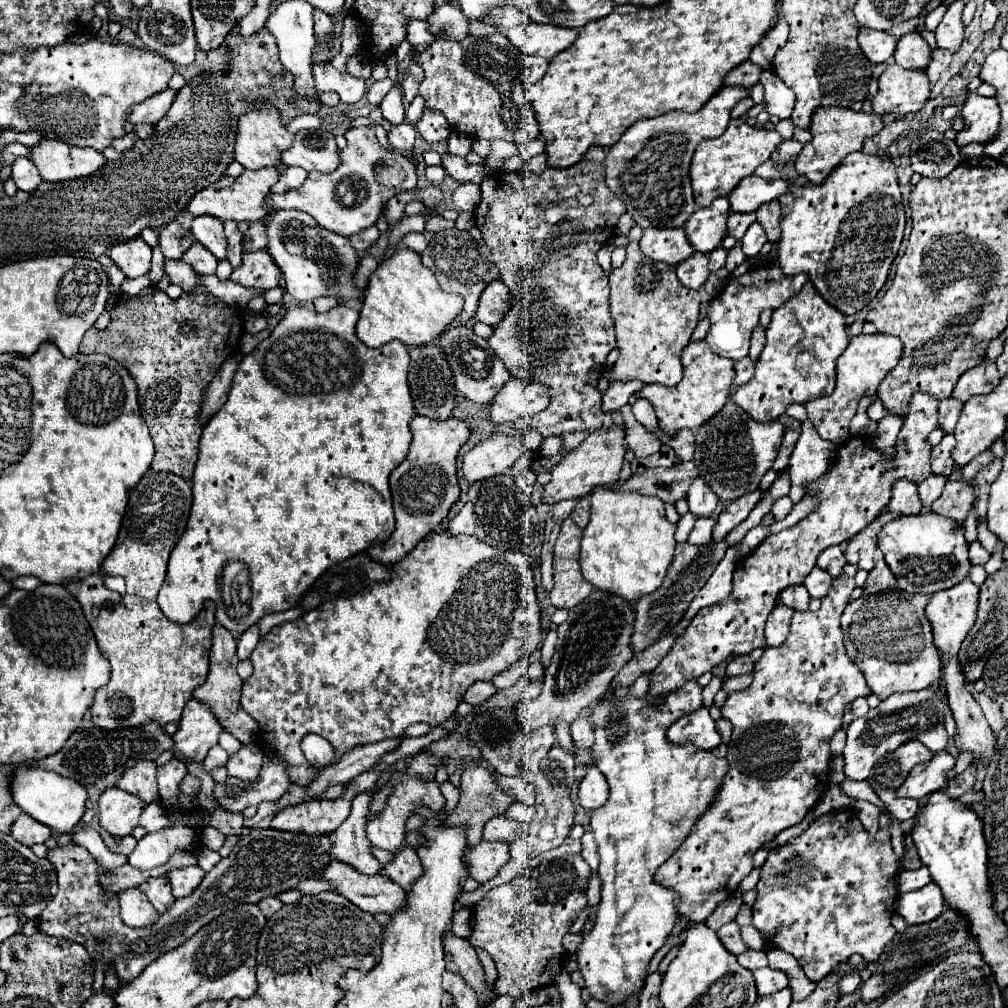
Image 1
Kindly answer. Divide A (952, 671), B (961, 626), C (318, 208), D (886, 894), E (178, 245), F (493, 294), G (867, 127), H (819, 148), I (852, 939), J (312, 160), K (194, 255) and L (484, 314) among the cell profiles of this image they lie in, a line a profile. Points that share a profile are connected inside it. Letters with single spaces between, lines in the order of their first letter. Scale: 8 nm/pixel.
A
B
C
D I
E
F L
G H
J
K

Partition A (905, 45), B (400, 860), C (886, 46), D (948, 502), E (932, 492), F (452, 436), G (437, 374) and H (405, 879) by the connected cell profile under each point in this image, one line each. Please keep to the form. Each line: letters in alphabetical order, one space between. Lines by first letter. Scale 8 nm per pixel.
A
B H
C
D
E
F
G

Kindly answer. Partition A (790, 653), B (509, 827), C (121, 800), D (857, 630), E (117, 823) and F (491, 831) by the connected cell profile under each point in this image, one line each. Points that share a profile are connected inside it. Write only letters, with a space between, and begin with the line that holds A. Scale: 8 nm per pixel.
A
B F
C E
D

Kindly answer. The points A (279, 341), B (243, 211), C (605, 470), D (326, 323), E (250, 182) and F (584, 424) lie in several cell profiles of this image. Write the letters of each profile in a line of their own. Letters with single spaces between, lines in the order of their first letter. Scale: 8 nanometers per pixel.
A D
B E
C
F

